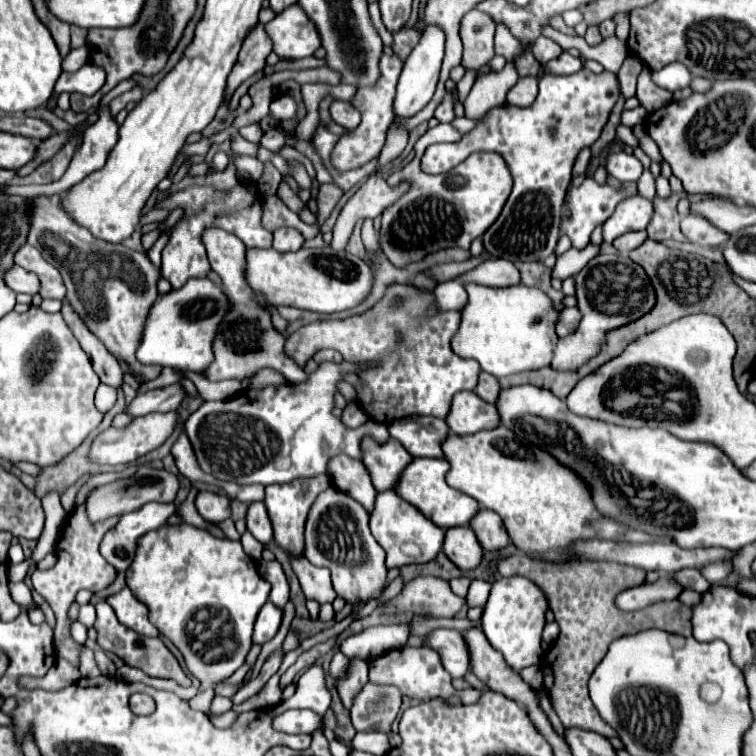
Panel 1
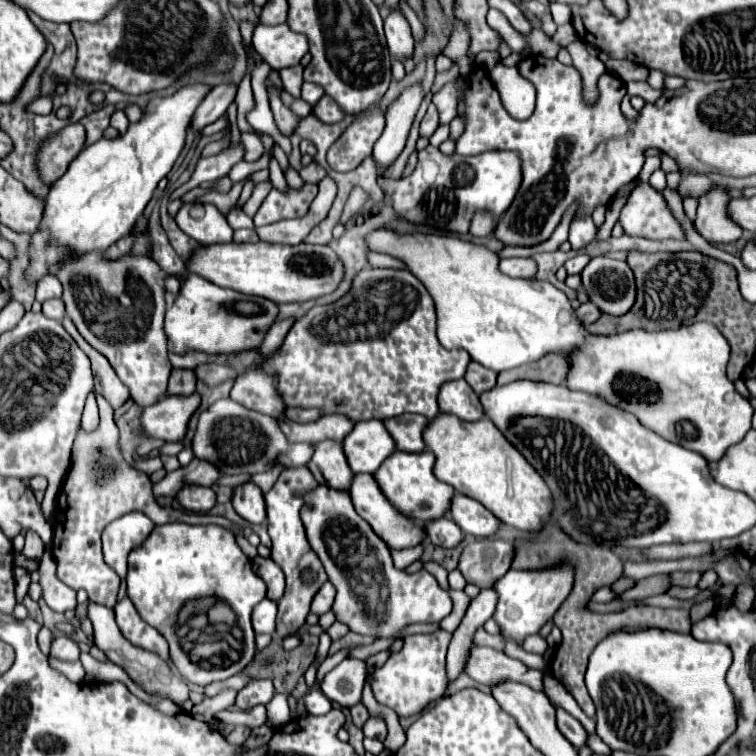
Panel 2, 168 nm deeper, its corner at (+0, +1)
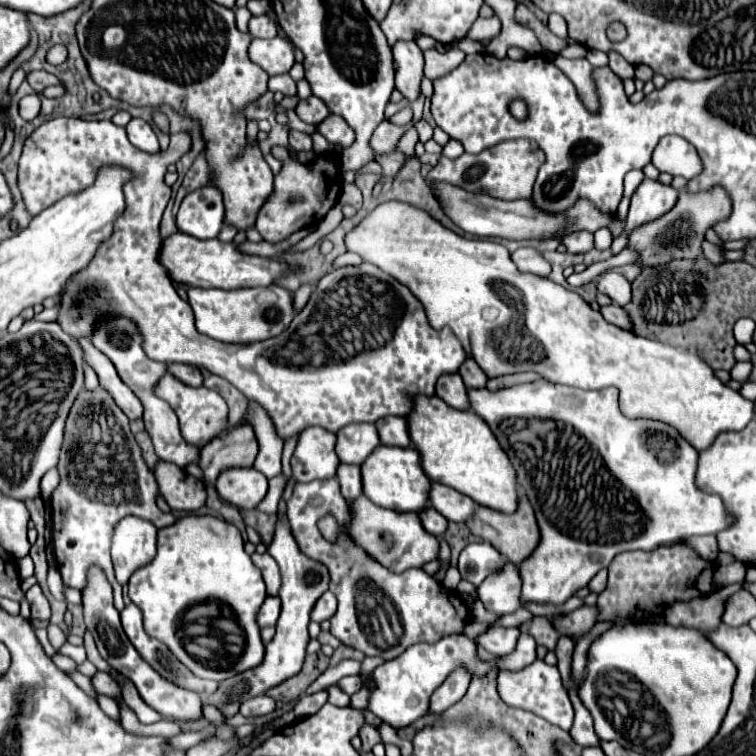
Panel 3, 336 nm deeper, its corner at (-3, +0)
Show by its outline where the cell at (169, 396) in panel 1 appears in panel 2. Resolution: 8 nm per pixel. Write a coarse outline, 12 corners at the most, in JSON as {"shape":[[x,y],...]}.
{"shape":[[174,368],[168,394],[192,394],[196,374],[188,368]]}

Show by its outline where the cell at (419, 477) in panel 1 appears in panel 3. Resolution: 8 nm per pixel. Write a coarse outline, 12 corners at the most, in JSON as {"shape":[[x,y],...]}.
{"shape":[[379,445],[361,465],[379,507],[421,513],[431,479],[415,447]]}

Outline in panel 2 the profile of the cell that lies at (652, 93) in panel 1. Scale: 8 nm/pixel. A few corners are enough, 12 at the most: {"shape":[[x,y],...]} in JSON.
{"shape":[[608,60],[606,70],[624,82],[646,80],[648,68],[630,60]]}

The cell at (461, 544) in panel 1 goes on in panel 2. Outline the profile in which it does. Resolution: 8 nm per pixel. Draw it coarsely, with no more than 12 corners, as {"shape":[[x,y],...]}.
{"shape":[[448,516],[428,522],[424,532],[432,544],[454,548],[460,528]]}

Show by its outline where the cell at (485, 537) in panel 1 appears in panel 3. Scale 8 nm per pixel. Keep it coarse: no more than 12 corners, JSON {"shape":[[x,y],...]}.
{"shape":[[433,483],[431,505],[455,523],[475,515],[471,497]]}

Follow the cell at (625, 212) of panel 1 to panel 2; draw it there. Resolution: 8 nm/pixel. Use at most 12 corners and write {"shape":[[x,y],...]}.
{"shape":[[644,182],[620,212],[628,236],[686,240],[664,194]]}

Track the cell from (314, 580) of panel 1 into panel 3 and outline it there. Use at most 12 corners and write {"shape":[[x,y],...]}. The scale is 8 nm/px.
{"shape":[[331,591],[323,593],[311,611],[311,621],[321,623],[337,609]]}

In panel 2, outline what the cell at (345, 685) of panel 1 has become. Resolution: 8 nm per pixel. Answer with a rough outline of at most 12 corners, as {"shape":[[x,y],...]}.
{"shape":[[362,704],[350,708],[354,726],[362,730],[368,710]]}

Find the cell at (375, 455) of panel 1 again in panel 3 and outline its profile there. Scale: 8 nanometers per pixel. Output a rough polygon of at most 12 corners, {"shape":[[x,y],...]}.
{"shape":[[347,425],[337,455],[347,465],[381,445],[375,425]]}

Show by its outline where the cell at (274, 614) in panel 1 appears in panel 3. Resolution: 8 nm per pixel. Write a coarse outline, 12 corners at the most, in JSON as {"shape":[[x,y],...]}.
{"shape":[[267,597],[257,613],[259,627],[273,627],[281,611],[279,597]]}

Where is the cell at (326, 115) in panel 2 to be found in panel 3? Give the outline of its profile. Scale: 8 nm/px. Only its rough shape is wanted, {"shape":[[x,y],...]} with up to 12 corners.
{"shape":[[315,95],[299,101],[295,111],[305,123],[319,125],[331,115]]}

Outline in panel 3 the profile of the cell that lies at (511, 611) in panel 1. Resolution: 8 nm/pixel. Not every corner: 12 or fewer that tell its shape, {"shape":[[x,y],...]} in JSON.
{"shape":[[545,379],[471,409],[535,505],[521,607],[623,551],[735,523],[699,453],[615,387]]}

